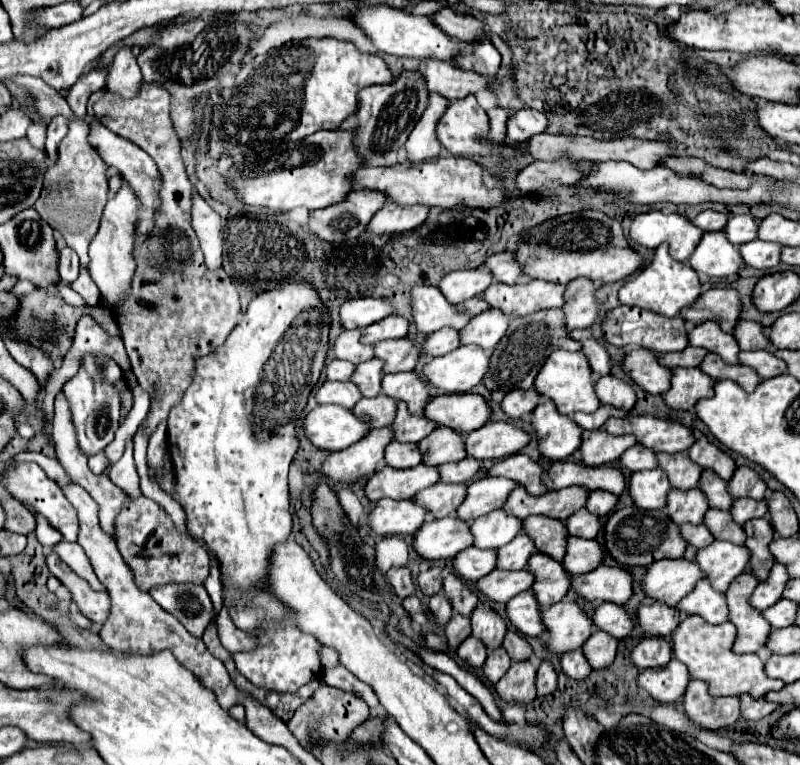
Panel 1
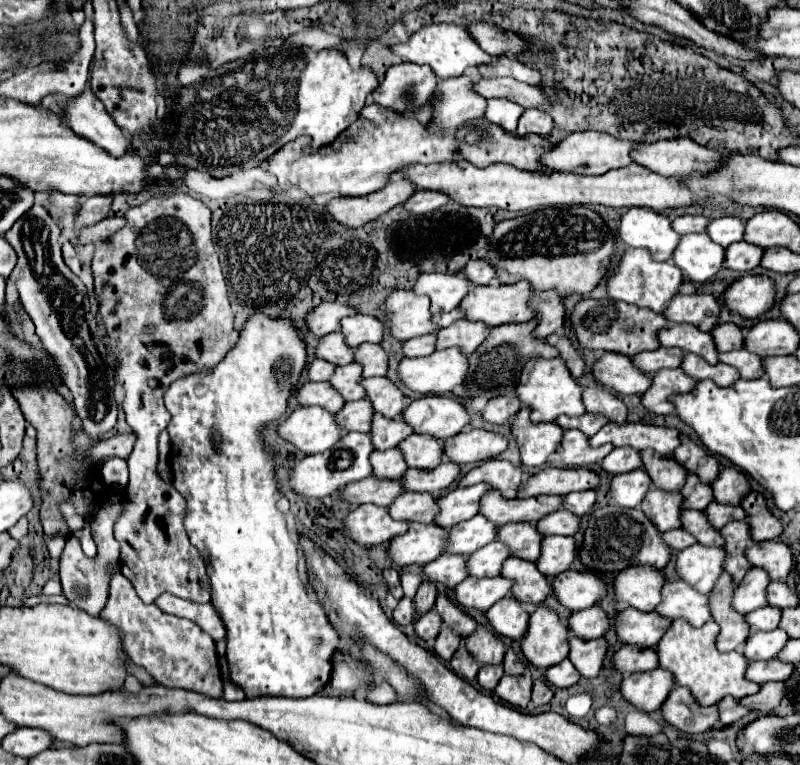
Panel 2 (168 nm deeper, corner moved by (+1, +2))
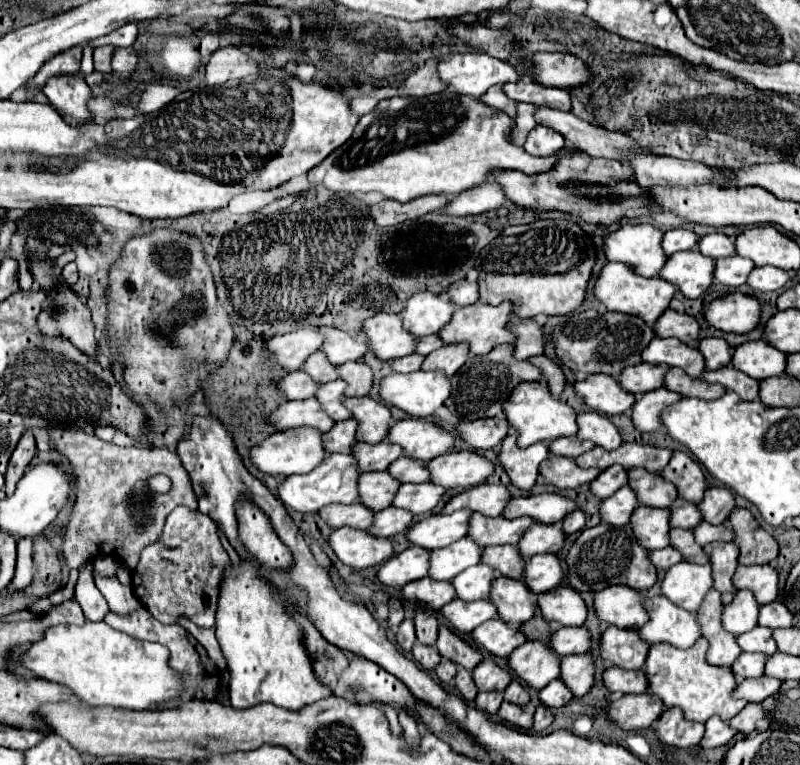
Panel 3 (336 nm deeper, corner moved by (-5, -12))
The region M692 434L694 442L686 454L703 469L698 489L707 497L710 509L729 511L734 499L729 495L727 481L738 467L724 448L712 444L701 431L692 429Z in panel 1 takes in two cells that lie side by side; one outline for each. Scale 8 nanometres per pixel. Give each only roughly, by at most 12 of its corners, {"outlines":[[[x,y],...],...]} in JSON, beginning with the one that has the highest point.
{"outlines":[[[692,429],[691,461],[729,481],[735,461]],[[703,469],[698,489],[710,509],[729,511],[727,481]]]}

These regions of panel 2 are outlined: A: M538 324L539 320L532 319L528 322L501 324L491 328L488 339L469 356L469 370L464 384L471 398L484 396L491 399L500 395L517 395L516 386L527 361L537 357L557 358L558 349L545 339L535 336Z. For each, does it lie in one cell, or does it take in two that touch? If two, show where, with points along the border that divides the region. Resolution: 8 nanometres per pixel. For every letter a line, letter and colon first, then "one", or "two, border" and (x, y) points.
A: one

